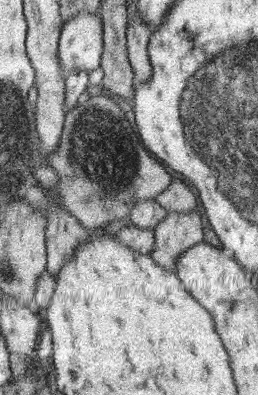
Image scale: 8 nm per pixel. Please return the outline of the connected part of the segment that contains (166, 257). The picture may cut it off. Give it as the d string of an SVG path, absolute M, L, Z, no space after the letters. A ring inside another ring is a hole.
M197 207L192 213L170 213L156 231L156 247L151 256L168 271L178 272L178 259L188 249L202 243L202 215Z

